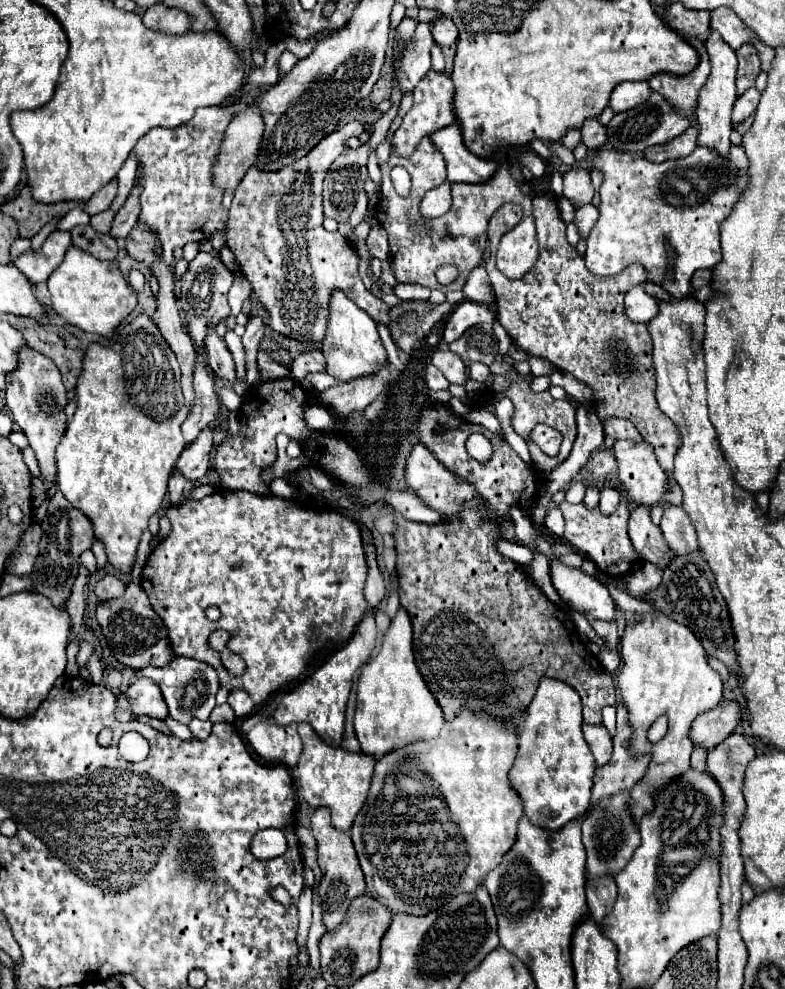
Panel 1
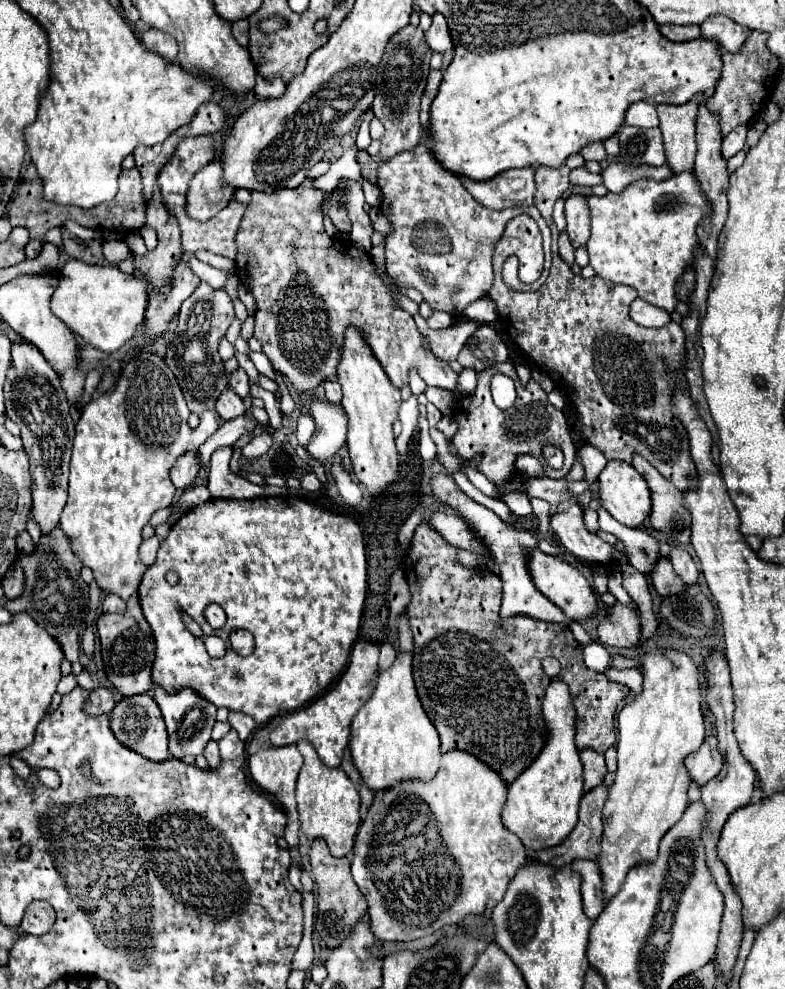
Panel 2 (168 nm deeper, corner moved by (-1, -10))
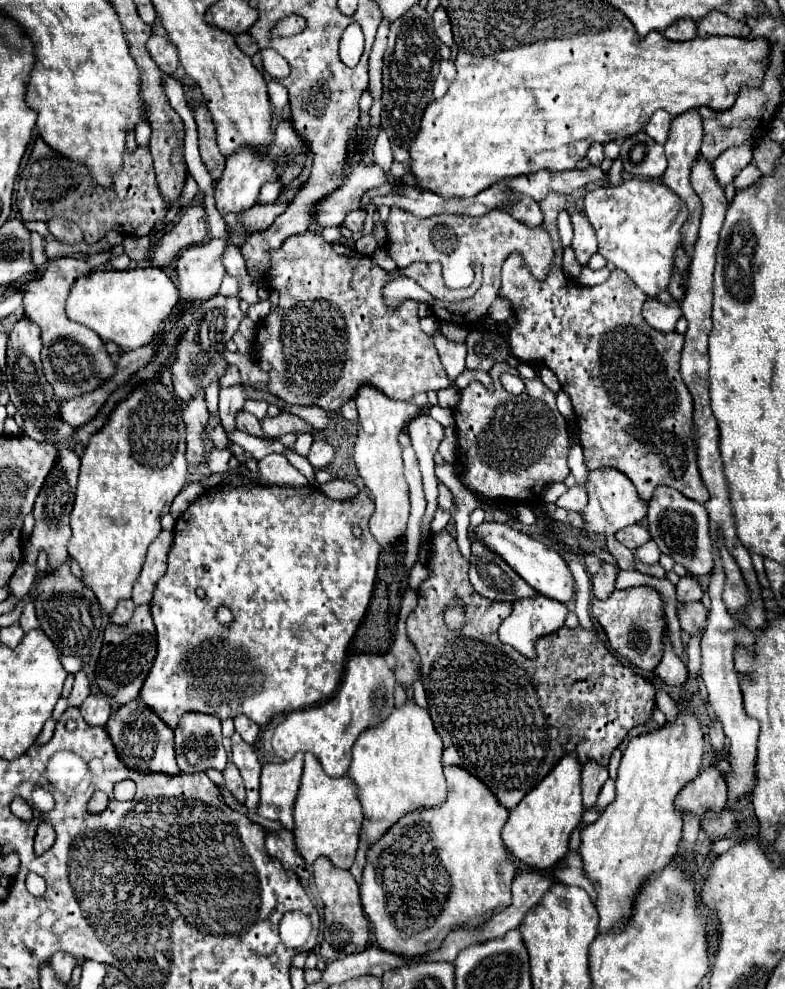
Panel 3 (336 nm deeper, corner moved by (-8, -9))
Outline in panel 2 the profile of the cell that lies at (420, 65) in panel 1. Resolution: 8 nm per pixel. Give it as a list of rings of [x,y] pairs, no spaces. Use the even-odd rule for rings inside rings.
[[[407,24],[405,28],[401,28],[397,34],[389,38],[389,44],[379,62],[379,74],[375,84],[377,96],[373,100],[373,112],[377,120],[385,126],[385,136],[381,138],[381,150],[375,156],[357,154],[363,180],[377,184],[379,166],[383,162],[389,162],[399,152],[415,148],[425,136],[425,130],[419,122],[419,102],[427,84],[429,60],[431,60],[431,48],[425,44],[425,36],[419,26]]]

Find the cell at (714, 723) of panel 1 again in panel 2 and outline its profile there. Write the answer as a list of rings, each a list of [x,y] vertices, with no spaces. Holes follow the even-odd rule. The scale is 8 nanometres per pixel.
[[[709,736],[693,756],[685,758],[685,768],[691,776],[691,780],[699,786],[703,786],[711,778],[715,778],[717,772],[721,770],[721,764],[723,764],[723,756],[719,756],[719,752],[717,752],[715,736]]]

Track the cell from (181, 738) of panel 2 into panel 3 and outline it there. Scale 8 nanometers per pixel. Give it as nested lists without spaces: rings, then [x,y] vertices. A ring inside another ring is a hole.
[[[188,711],[176,725],[176,761],[182,773],[226,767],[226,751],[222,747],[220,719],[216,715],[200,715]]]

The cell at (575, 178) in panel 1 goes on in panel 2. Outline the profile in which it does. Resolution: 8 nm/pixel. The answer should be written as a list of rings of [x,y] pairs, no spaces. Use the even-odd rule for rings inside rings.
[[[569,196],[565,200],[565,216],[567,216],[567,234],[575,248],[585,246],[589,240],[589,212],[587,212],[585,196]]]

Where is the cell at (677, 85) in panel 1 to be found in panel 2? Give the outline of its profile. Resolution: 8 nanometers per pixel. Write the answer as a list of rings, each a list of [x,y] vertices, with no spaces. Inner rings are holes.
[[[689,100],[687,104],[659,104],[659,128],[663,134],[663,148],[667,166],[673,174],[693,172],[693,156],[695,156],[695,118],[697,118],[697,100]]]

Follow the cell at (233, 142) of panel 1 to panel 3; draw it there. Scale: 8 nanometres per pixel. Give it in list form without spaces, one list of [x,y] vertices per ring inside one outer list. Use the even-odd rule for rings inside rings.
[[[200,201],[196,205],[186,207],[180,215],[178,225],[174,225],[168,233],[164,233],[160,243],[156,243],[150,249],[150,259],[154,261],[154,265],[166,267],[182,249],[202,243],[206,239],[204,223],[206,223],[206,209]]]

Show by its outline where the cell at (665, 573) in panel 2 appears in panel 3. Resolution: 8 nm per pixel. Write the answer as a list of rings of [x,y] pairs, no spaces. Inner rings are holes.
[[[676,599],[676,613],[680,619],[680,627],[690,635],[698,629],[704,629],[704,625],[706,625],[706,609],[700,601],[684,603],[684,601]]]

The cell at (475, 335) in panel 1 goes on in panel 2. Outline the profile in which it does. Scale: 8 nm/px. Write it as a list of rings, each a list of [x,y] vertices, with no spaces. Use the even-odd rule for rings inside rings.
[[[479,326],[475,334],[467,340],[463,350],[459,352],[457,362],[463,368],[481,372],[497,362],[505,362],[507,358],[509,358],[509,350],[503,344],[503,340],[497,336],[497,332],[491,326]]]

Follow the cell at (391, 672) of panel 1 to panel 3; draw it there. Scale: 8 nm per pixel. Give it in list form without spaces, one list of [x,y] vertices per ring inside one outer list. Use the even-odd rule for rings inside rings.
[[[408,697],[404,705],[394,707],[384,723],[378,727],[370,727],[362,731],[352,747],[352,765],[350,765],[350,779],[358,785],[358,797],[364,809],[364,823],[360,839],[366,839],[370,845],[388,831],[404,813],[410,813],[420,807],[434,807],[446,799],[446,779],[442,773],[442,739],[434,729],[434,723],[426,709],[422,709],[414,697]]]

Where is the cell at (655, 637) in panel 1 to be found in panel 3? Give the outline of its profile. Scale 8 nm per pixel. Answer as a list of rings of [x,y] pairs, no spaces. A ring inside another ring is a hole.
[[[688,701],[678,703],[678,715],[674,721],[666,721],[662,727],[652,729],[648,733],[642,733],[638,737],[632,737],[622,763],[618,767],[616,777],[616,799],[600,813],[598,821],[592,825],[586,825],[582,829],[582,849],[580,855],[584,859],[584,869],[588,871],[588,877],[598,885],[598,899],[596,909],[600,913],[600,925],[598,931],[606,933],[612,927],[618,927],[632,907],[632,899],[638,893],[640,885],[646,881],[646,877],[654,871],[660,871],[678,851],[678,843],[682,837],[682,811],[676,809],[674,799],[678,791],[698,775],[702,767],[704,757],[704,733],[700,719],[688,705]]]

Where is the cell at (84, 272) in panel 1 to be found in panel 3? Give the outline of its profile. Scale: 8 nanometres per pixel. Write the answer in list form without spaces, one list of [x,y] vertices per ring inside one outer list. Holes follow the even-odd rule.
[[[138,267],[128,271],[90,271],[76,279],[66,301],[66,315],[90,327],[104,343],[112,341],[122,349],[138,349],[152,341],[160,323],[178,303],[178,289],[160,267]]]

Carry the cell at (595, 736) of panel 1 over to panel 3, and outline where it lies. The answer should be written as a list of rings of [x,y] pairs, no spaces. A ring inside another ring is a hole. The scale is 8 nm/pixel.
[[[588,761],[582,767],[582,799],[584,799],[584,807],[590,809],[596,803],[596,797],[604,785],[604,781],[608,779],[608,767],[596,761]]]

